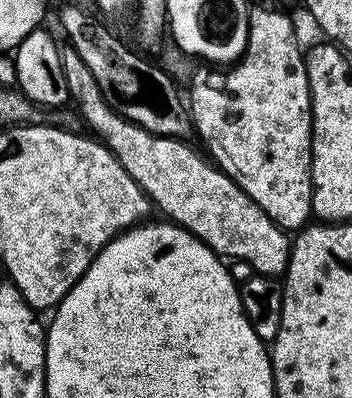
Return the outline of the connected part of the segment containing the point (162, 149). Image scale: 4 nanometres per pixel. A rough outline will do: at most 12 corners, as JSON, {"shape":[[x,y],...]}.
{"shape":[[71,43],[71,102],[177,227],[257,275],[290,239],[191,142],[114,111]]}

